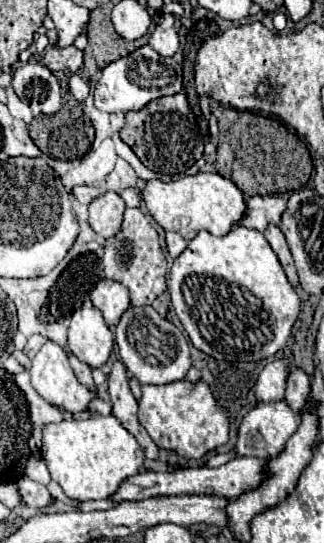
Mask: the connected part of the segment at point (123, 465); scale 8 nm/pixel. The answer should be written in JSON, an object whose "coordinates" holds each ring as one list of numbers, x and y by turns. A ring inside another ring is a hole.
{"coordinates":[[95,416,87,420,61,420,43,430,41,456,47,462,51,478,73,500,109,498,117,486,143,468,143,448,121,426,115,416]]}

